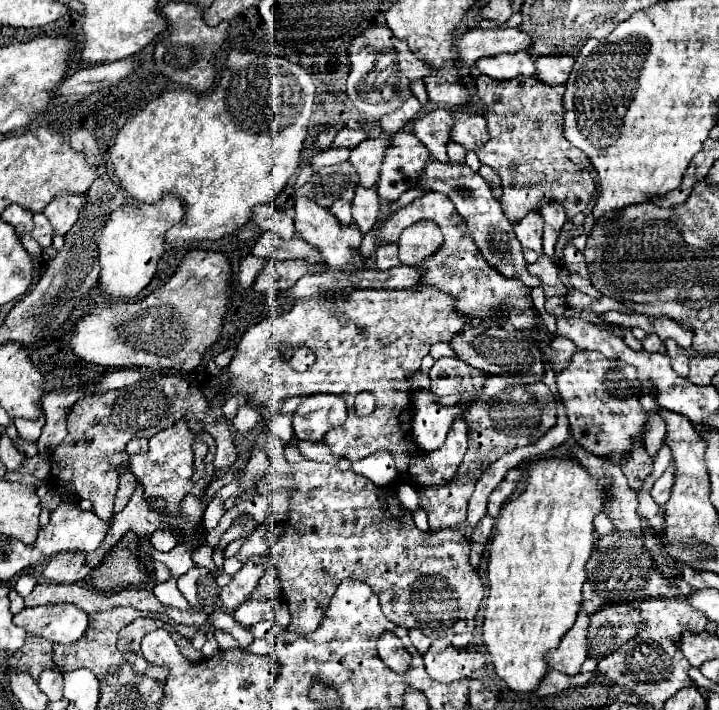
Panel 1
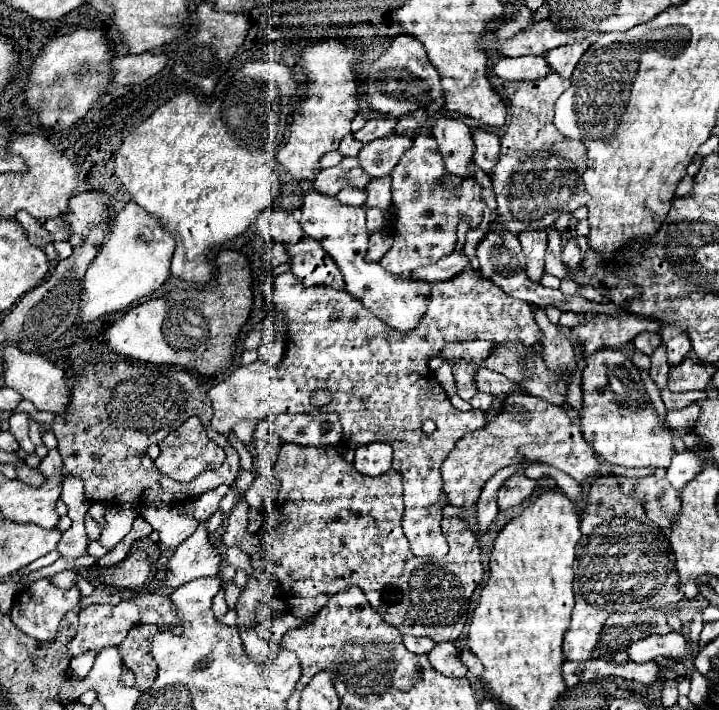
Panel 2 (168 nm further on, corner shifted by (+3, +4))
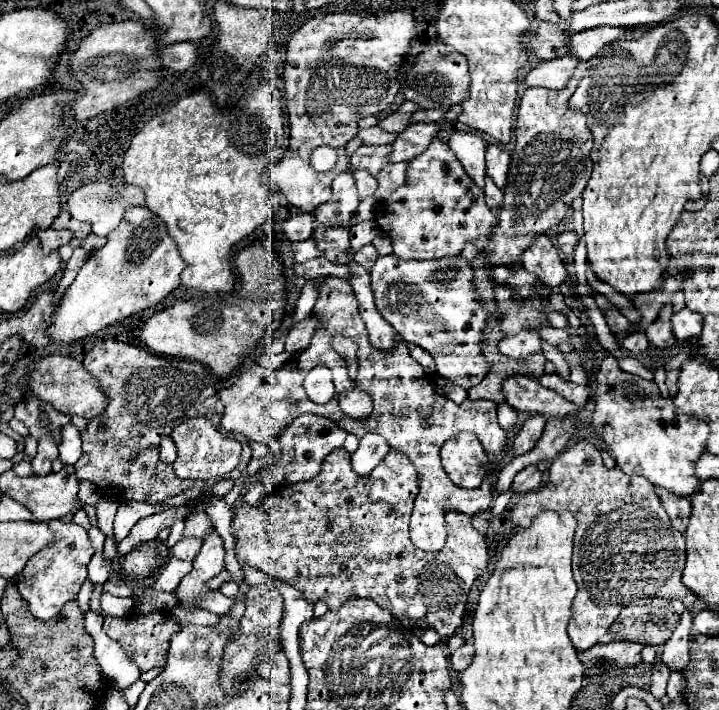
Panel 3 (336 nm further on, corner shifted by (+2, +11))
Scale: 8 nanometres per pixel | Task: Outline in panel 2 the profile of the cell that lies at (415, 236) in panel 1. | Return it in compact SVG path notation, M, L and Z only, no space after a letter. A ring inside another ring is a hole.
M417 134L413 146L403 154L401 162L391 172L393 178L393 246L381 258L381 266L391 274L411 274L419 266L437 262L451 254L457 246L457 226L461 220L469 222L475 230L483 220L481 184L473 178L465 178L455 188L445 188L443 178L447 170L439 154L439 146L433 136Z

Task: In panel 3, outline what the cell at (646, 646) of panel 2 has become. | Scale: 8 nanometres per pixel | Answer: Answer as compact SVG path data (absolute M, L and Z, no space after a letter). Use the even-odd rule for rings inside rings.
M610 641L610 643L596 643L592 649L582 653L582 663L594 665L600 659L614 661L616 667L630 667L640 663L640 651L646 647L646 643L638 641Z

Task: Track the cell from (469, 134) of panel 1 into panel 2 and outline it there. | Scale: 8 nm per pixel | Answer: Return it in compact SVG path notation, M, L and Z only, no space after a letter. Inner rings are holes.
M473 130L473 140L475 140L475 164L483 172L493 174L493 166L499 162L501 154L499 136L485 130Z

